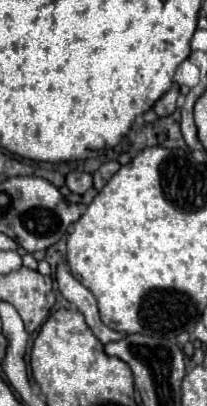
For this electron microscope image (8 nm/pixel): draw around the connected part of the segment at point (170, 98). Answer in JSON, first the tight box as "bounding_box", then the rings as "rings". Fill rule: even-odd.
{"bounding_box":[154,84,178,118],"rings":[[[172,84],[172,88],[154,104],[154,112],[158,118],[170,116],[176,110],[176,98],[178,98],[178,84]]]}

